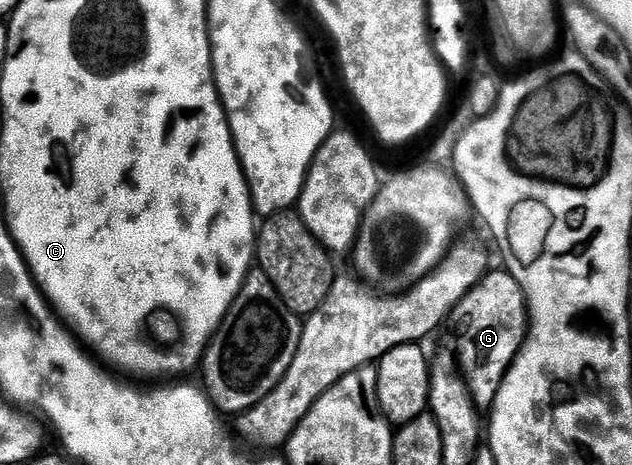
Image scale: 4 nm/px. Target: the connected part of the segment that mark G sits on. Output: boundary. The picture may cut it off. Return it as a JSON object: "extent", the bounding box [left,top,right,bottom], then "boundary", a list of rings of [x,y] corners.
{"extent":[450,268,529,411],"boundary":[[[500,268],[492,274],[484,273],[475,287],[456,304],[451,312],[450,321],[463,322],[463,331],[459,334],[459,358],[457,365],[467,382],[471,398],[480,411],[490,411],[497,400],[497,392],[503,383],[503,377],[511,367],[511,362],[519,354],[519,349],[527,338],[529,319],[527,317],[527,297],[523,295],[521,284],[506,269]]]}

